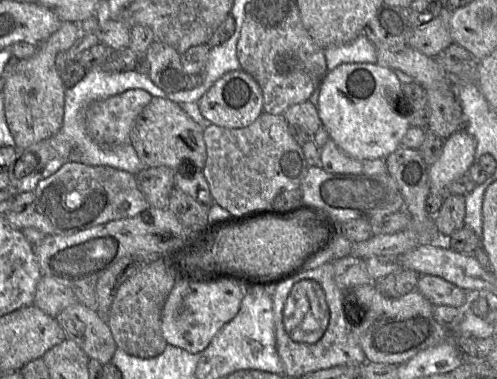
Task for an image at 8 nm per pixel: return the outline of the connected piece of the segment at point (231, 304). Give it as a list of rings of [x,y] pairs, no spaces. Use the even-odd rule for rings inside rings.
[[[228,279],[208,284],[177,280],[162,311],[164,339],[169,345],[191,354],[204,351],[213,337],[238,314],[247,289],[247,286]]]

